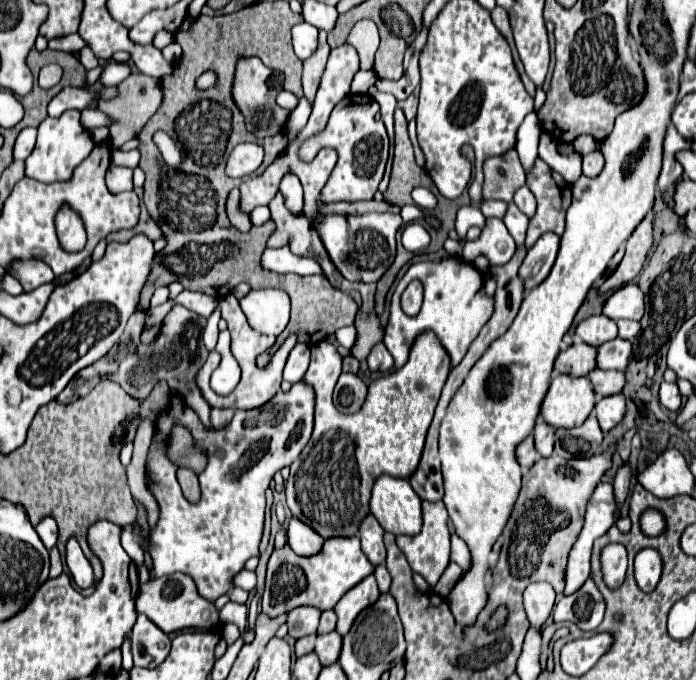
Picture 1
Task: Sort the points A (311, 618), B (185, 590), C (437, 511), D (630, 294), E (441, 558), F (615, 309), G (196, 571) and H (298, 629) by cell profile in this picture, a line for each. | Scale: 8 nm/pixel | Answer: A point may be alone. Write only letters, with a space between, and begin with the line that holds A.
A H
B
C E
D F
G

